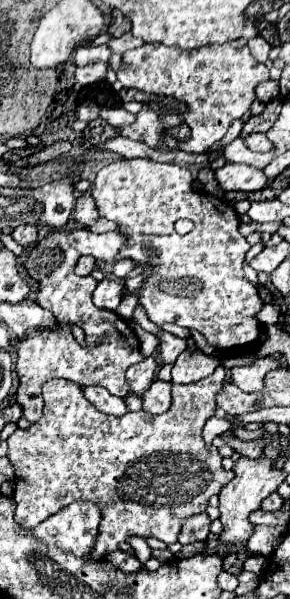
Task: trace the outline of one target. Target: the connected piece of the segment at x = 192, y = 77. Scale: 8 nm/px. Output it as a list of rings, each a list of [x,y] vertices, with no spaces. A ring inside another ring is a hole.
[[[244,39],[228,41],[224,45],[206,45],[206,47],[192,49],[188,53],[180,53],[180,49],[176,49],[176,47],[168,47],[168,45],[164,47],[160,43],[144,43],[142,47],[124,53],[122,61],[128,65],[124,71],[118,71],[118,81],[124,87],[140,89],[140,91],[154,93],[154,95],[172,95],[178,101],[188,105],[184,123],[190,127],[190,139],[178,143],[178,149],[192,151],[192,153],[204,153],[214,143],[218,143],[224,137],[224,133],[228,131],[228,127],[232,125],[232,121],[240,119],[250,109],[252,101],[256,99],[254,97],[256,85],[260,85],[262,81],[268,81],[268,77],[270,77],[268,67],[252,59]]]

